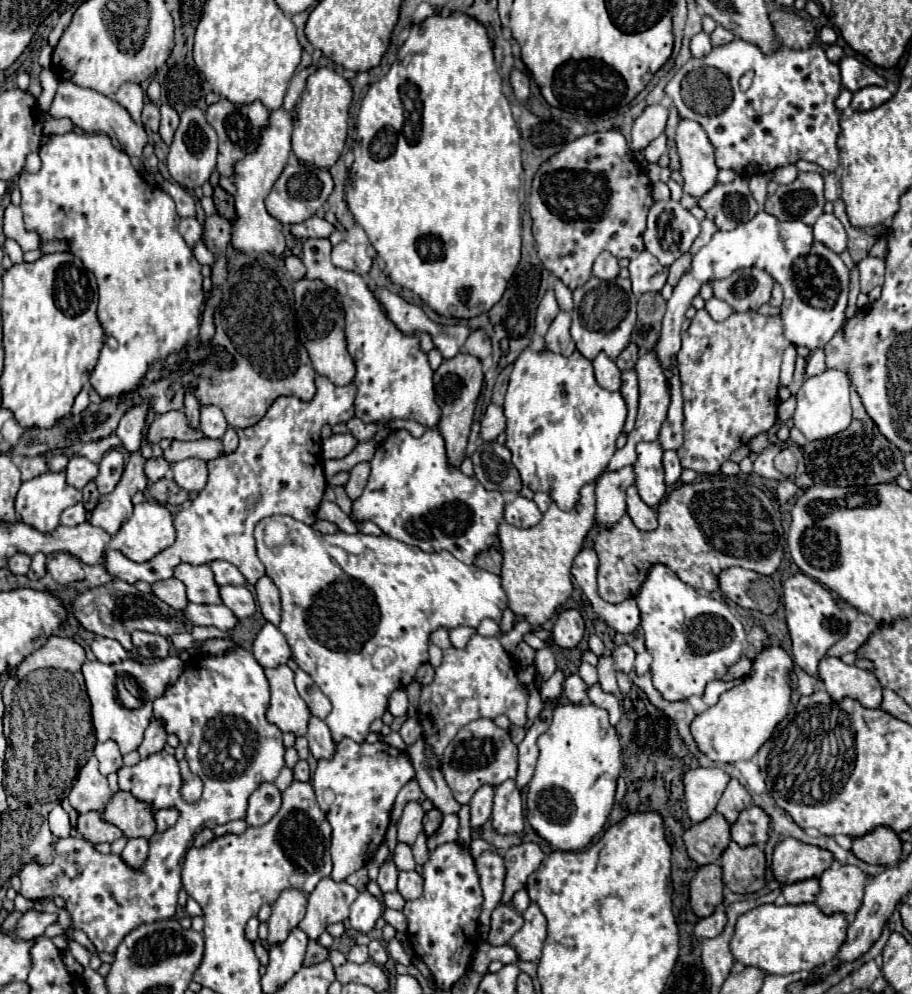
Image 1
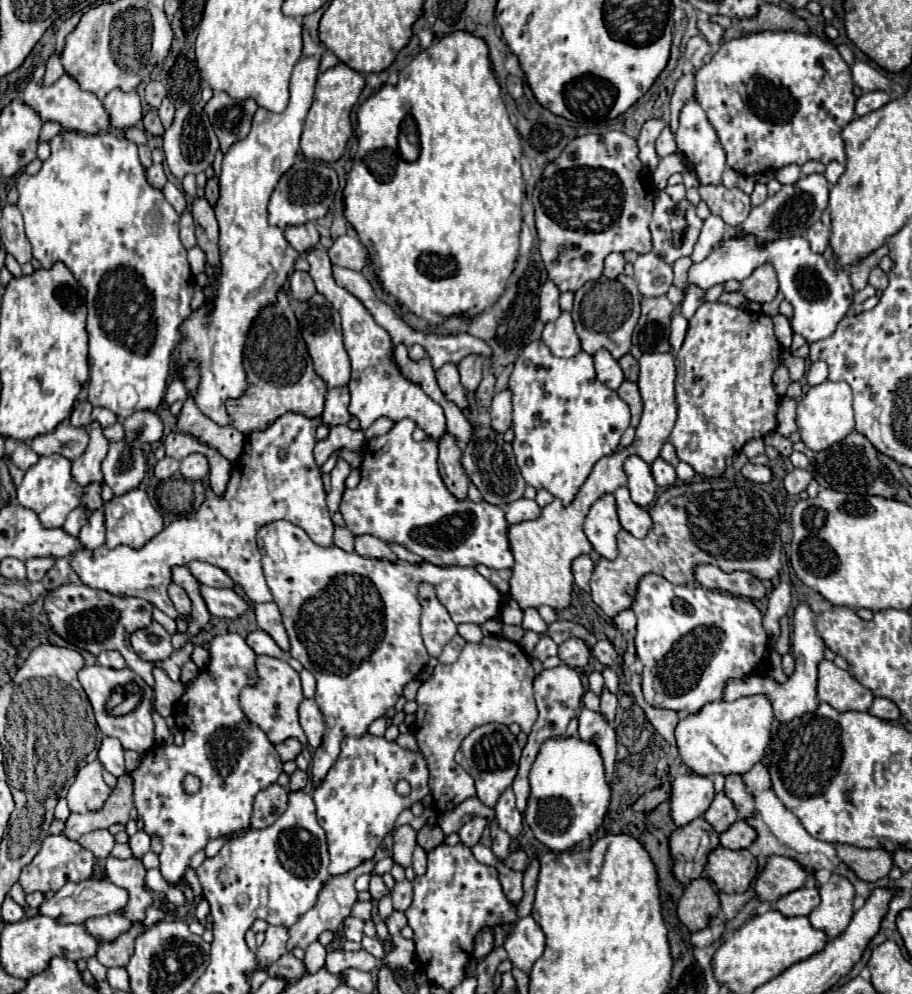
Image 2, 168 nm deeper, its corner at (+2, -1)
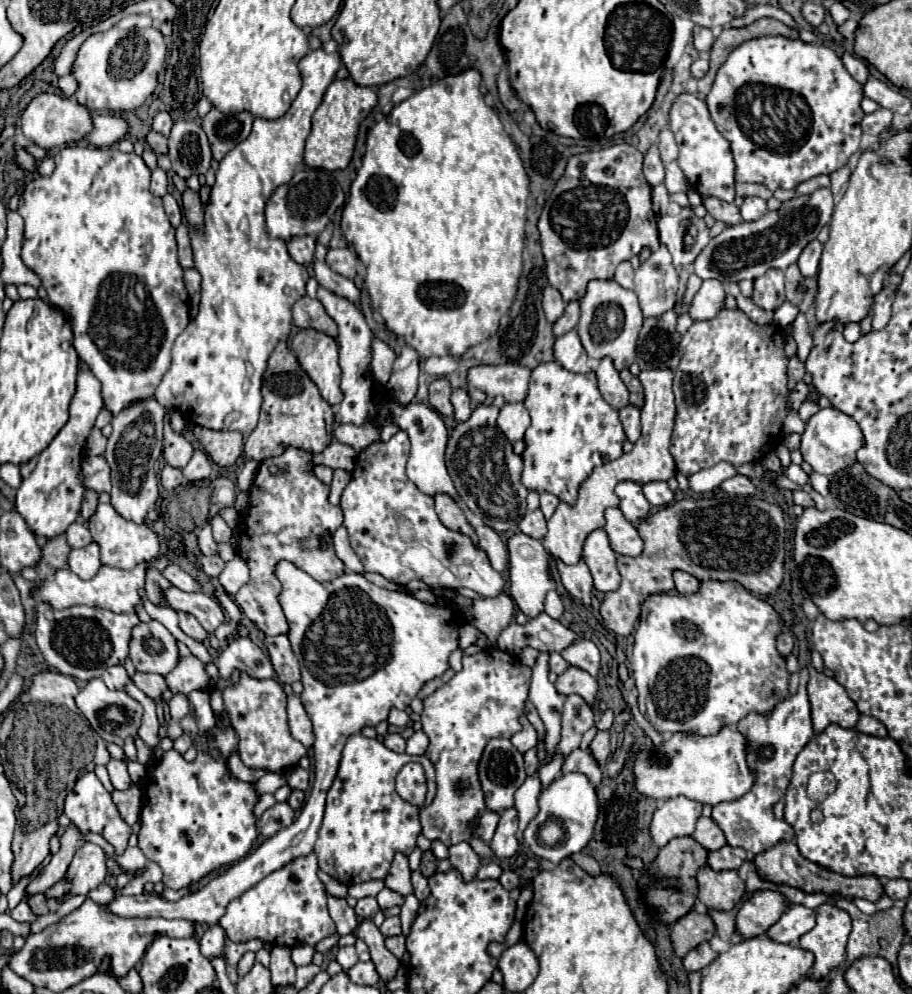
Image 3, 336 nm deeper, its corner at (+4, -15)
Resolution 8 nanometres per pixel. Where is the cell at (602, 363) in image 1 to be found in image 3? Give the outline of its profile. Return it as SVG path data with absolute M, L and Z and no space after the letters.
M603 358L599 364L597 382L599 382L599 390L601 390L607 404L611 404L617 410L629 404L629 392L609 358Z

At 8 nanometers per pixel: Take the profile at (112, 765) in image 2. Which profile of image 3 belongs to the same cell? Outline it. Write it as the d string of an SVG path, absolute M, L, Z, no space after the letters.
M109 760L107 770L109 770L111 782L113 782L113 786L115 786L117 790L125 790L125 788L131 786L131 780L129 780L129 774L127 774L127 766L125 766L125 762Z

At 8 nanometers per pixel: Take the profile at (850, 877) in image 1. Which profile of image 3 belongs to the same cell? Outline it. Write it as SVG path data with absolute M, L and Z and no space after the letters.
M823 904L817 908L817 926L799 940L801 948L815 954L811 978L825 978L831 968L839 966L845 956L849 932L851 918L845 910L833 904Z

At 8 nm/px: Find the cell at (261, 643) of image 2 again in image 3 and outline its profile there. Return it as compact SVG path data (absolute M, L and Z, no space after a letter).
M249 638L233 640L217 658L217 668L221 678L227 678L227 672L233 672L233 670L247 672L249 676L255 676L255 678L273 676L273 666L269 656Z

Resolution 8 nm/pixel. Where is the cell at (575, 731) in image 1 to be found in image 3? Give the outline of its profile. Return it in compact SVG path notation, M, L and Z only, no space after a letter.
M579 772L561 774L539 794L539 814L525 830L525 844L543 860L559 864L563 858L581 852L593 838L593 828L599 814L599 800L593 784Z

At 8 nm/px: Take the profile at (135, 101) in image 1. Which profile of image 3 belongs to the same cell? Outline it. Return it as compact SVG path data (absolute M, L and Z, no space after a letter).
M101 112L93 116L93 132L87 136L87 140L93 146L113 146L127 136L127 130L129 124L125 118L113 112Z

